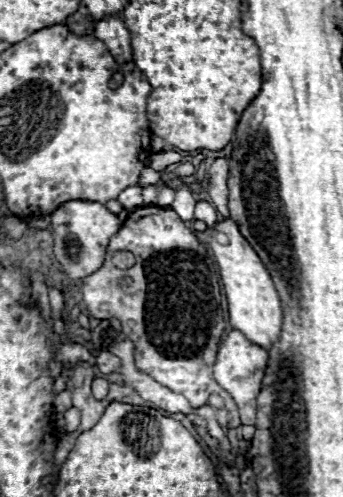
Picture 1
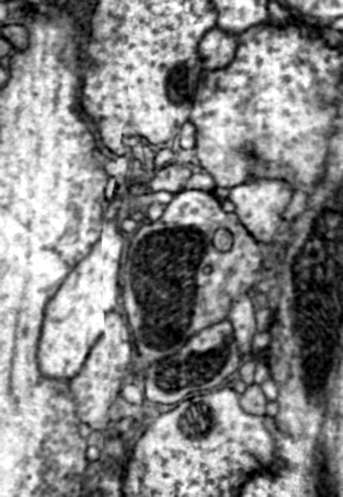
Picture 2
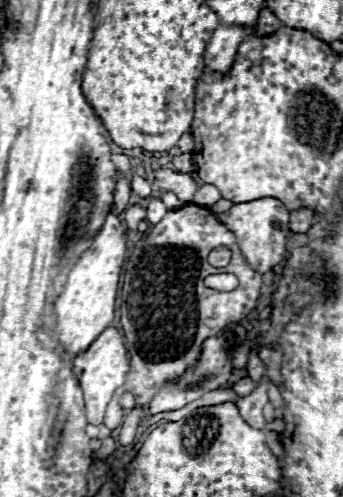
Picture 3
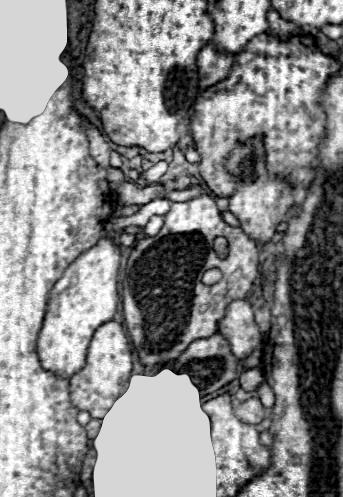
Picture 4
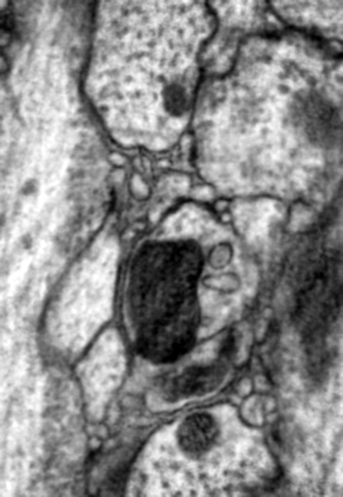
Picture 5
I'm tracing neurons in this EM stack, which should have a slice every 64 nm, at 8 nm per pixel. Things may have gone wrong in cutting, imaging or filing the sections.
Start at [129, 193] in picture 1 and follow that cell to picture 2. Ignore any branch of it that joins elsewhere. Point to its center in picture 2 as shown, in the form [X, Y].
[202, 181]

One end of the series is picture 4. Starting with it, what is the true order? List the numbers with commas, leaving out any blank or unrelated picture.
4, 2, 5, 3, 1

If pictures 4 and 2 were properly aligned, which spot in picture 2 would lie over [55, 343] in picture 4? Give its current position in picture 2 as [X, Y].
[54, 353]

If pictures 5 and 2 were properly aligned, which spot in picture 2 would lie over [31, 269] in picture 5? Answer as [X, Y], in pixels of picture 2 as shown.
[30, 279]

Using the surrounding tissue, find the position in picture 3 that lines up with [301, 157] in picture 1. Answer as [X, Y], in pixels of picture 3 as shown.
[41, 157]

